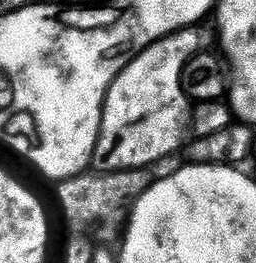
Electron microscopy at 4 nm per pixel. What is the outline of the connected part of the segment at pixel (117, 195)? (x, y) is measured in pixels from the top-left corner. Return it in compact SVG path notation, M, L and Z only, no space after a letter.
M148 170L111 171L89 175L82 173L74 179L63 179L56 184L55 194L61 202L61 211L65 214L67 227L90 230L89 235L97 245L112 244L113 238L124 232L130 214L127 213L129 198L138 198L149 188L151 178Z

